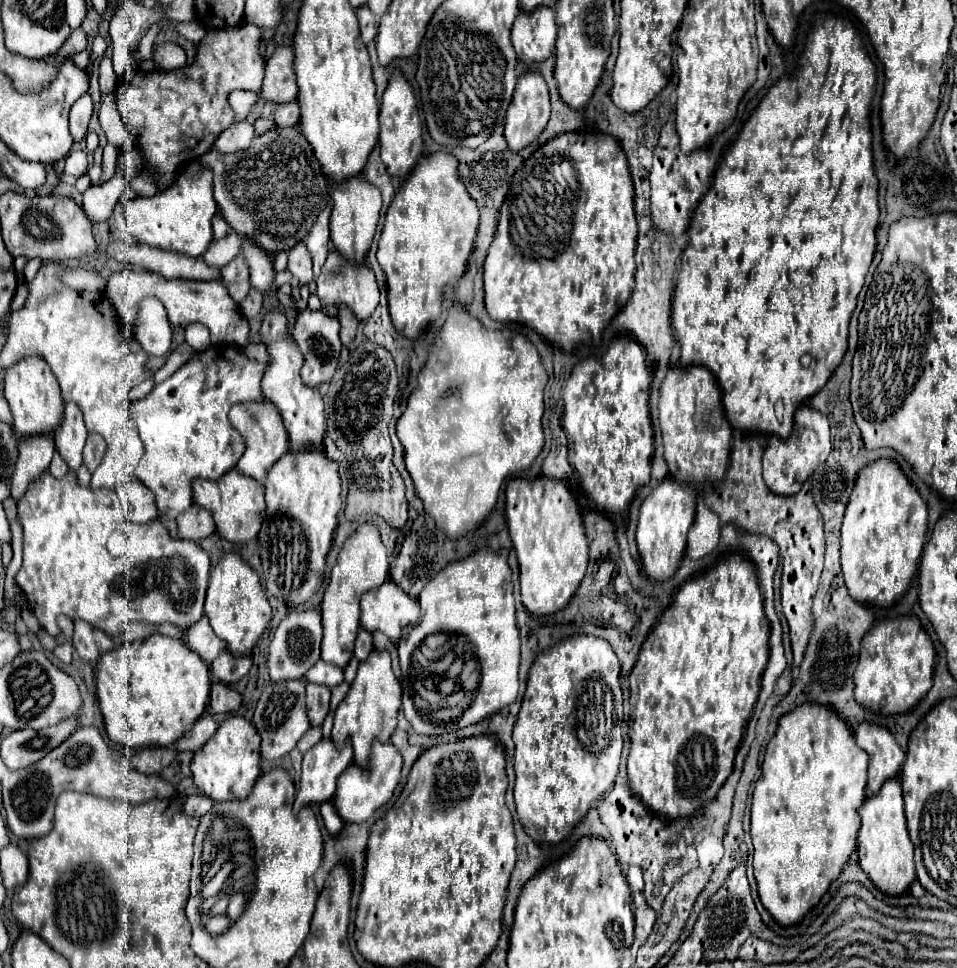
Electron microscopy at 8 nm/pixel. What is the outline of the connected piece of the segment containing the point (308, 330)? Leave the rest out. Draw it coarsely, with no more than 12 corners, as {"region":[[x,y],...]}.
{"region":[[323,310],[295,316],[301,378],[331,382],[341,356],[339,320]]}

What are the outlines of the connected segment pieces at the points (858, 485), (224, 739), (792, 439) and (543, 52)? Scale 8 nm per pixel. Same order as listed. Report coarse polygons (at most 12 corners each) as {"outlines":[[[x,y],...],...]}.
{"outlines":[[[895,460],[865,466],[841,526],[863,604],[895,604],[917,570],[927,504]],[[229,716],[195,752],[197,788],[215,802],[251,794],[259,734]],[[809,406],[795,412],[787,440],[771,436],[763,480],[797,494],[825,464],[831,428]],[[521,10],[511,28],[523,62],[555,50],[553,10]]]}

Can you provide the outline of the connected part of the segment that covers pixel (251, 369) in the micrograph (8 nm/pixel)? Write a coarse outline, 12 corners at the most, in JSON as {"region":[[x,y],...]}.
{"region":[[211,346],[131,404],[159,516],[237,464],[265,366]]}

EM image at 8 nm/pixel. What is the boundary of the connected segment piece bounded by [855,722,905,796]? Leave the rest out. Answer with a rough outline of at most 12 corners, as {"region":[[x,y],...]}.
{"region":[[861,722],[855,740],[869,754],[867,794],[895,778],[905,760],[893,734]]}

